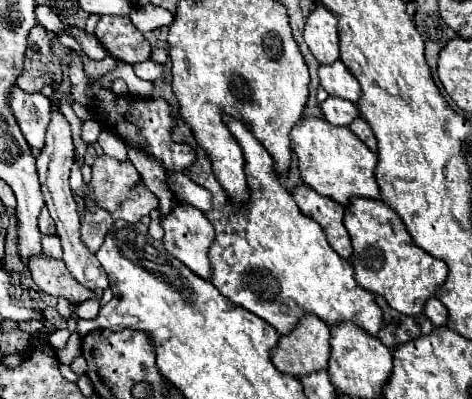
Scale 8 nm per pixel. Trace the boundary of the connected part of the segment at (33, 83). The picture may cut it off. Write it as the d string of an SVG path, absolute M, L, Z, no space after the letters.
M34 26L28 36L28 48L24 58L24 70L16 84L26 92L40 92L44 84L58 86L62 78L60 70L60 58L52 54L50 40L56 34L50 34L48 30Z

